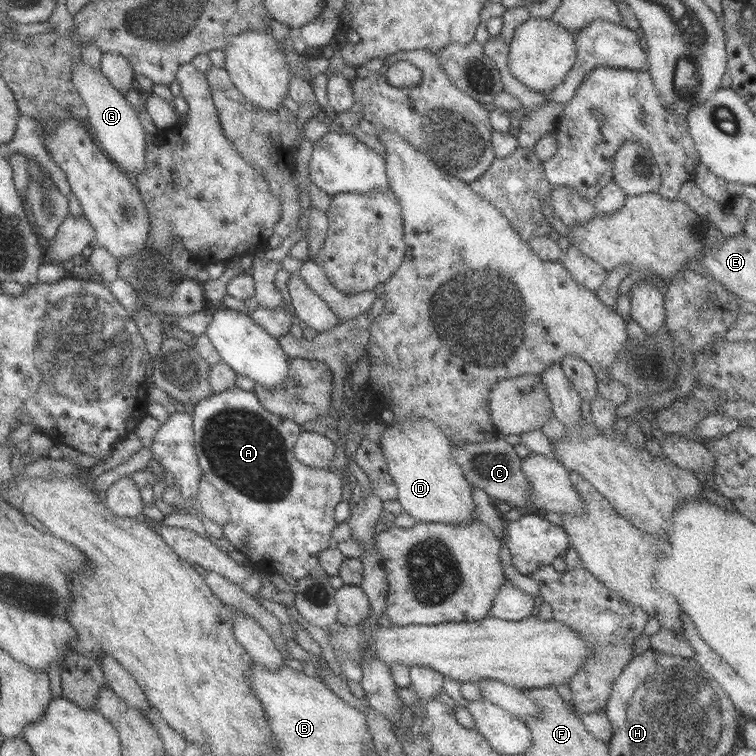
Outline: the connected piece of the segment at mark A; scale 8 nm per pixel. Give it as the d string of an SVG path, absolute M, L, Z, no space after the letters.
M237 386L228 388L228 390L224 390L224 392L214 393L212 396L204 398L204 400L200 400L193 409L192 425L194 430L195 451L197 452L203 477L222 494L224 503L227 505L230 513L230 525L222 526L223 537L226 538L228 542L234 544L234 546L244 554L247 562L253 565L256 570L269 571L271 574L284 572L284 574L290 574L296 581L304 577L328 577L321 567L318 555L319 552L329 547L328 542L330 542L330 538L332 538L332 530L334 530L334 526L337 524L334 519L334 508L342 501L344 485L342 484L342 477L335 469L314 468L307 464L302 464L302 462L294 456L292 451L293 446L296 444L298 436L304 431L302 426L296 424L294 420L289 420L269 412L266 408L262 407L260 400L256 397L254 392L242 390L242 388L238 388Z

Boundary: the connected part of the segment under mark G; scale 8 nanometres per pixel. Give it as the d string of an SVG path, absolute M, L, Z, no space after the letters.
M78 59L71 68L71 79L87 106L88 124L94 132L94 138L102 144L100 148L116 166L135 181L137 174L147 169L145 148L150 138L146 137L144 127L133 106L124 99L124 95L117 88L112 86L100 66L93 68L83 59Z

